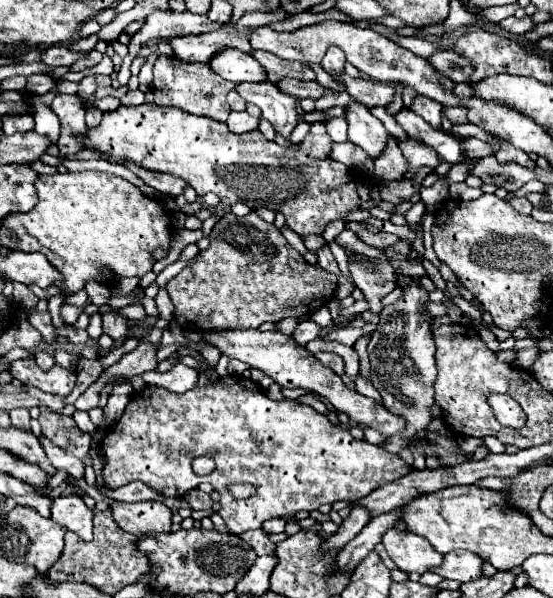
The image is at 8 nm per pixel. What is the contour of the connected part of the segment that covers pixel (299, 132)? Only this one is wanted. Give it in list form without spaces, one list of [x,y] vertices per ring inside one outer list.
[[[296,98],[296,101],[297,101],[296,110],[299,117],[299,121],[289,136],[289,141],[294,144],[300,143],[304,139],[305,135],[308,133],[310,129],[310,125],[303,120],[303,115],[305,113],[299,104],[300,99]]]

